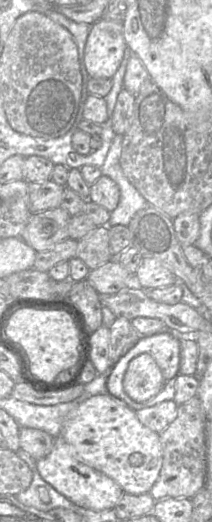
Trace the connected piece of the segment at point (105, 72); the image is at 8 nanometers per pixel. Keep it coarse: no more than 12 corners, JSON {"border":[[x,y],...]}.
{"border":[[101,19],[81,56],[89,78],[111,79],[130,50],[123,22]]}

